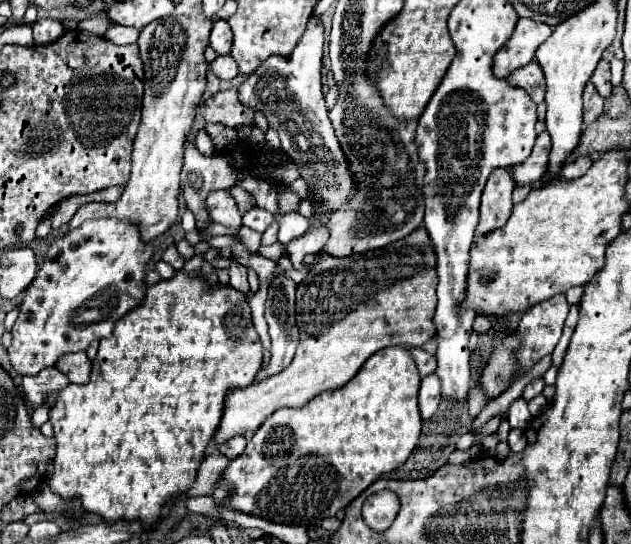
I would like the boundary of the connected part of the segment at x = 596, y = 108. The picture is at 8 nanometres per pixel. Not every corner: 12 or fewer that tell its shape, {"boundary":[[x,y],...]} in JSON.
{"boundary":[[591,81],[585,87],[585,125],[603,113],[603,97]]}

